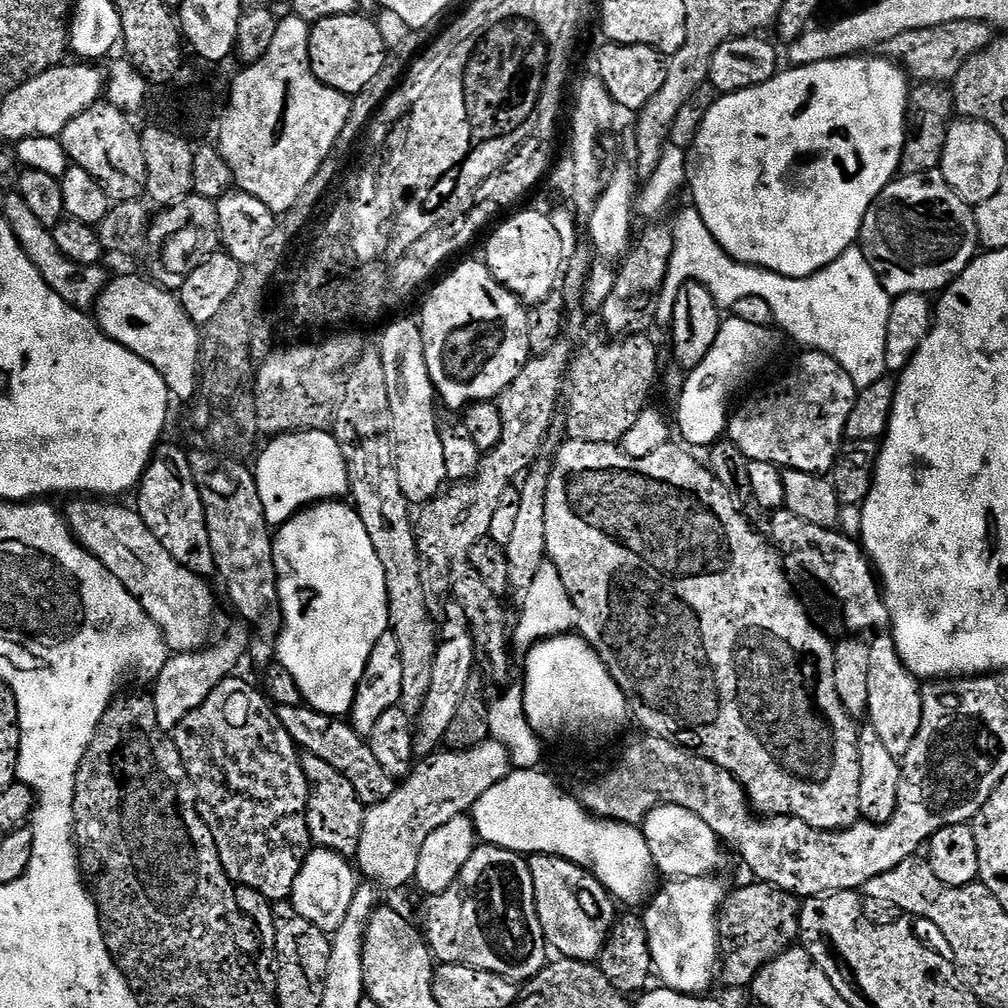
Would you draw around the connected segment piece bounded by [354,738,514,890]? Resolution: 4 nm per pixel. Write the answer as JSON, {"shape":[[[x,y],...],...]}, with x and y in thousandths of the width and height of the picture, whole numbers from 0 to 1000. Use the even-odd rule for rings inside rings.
{"shape":[[[487,732],[463,744],[437,744],[420,751],[394,777],[391,788],[387,788],[383,796],[375,796],[362,805],[351,850],[356,866],[387,883],[407,877],[412,872],[415,847],[419,847],[423,831],[427,831],[435,819],[442,819],[446,812],[467,807],[474,792],[478,792],[486,780],[501,774],[509,762],[504,741]]]}

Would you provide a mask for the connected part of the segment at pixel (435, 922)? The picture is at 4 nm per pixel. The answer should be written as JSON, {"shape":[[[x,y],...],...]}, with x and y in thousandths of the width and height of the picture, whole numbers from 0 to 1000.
{"shape":[[[473,838],[466,855],[458,859],[456,869],[441,885],[428,890],[425,914],[419,917],[429,947],[438,956],[461,956],[474,962],[486,962],[509,974],[523,974],[545,955],[546,938],[540,932],[538,915],[530,895],[530,871],[523,852],[517,846],[488,838]]]}

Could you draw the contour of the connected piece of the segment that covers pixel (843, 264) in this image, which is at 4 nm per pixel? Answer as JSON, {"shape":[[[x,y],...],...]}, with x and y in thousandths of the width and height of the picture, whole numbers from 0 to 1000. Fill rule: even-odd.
{"shape":[[[682,204],[671,214],[671,219],[666,219],[665,225],[667,228],[667,251],[665,252],[665,264],[661,268],[661,280],[657,284],[657,292],[653,300],[653,308],[651,309],[651,321],[663,323],[667,320],[667,313],[669,312],[669,300],[673,296],[673,288],[677,288],[677,284],[681,284],[687,278],[692,280],[696,284],[700,284],[700,288],[704,288],[704,292],[708,292],[708,300],[716,308],[725,308],[728,300],[732,300],[736,296],[760,296],[760,301],[766,309],[766,316],[769,324],[773,326],[779,334],[783,333],[786,337],[791,337],[792,340],[798,341],[799,346],[808,349],[818,349],[823,355],[827,355],[827,359],[831,359],[835,363],[835,367],[839,367],[839,371],[843,371],[843,375],[847,375],[850,386],[858,385],[859,383],[867,383],[867,379],[871,379],[881,369],[879,363],[879,323],[883,319],[883,308],[885,307],[886,295],[882,294],[881,289],[875,284],[875,280],[867,272],[867,268],[863,264],[863,260],[857,255],[857,250],[851,244],[840,246],[836,252],[827,260],[823,260],[823,264],[819,264],[815,268],[812,268],[806,274],[800,276],[784,276],[777,274],[771,270],[765,270],[760,266],[753,266],[747,262],[737,262],[730,258],[726,253],[718,248],[716,244],[708,236],[708,232],[704,232],[704,228],[700,228],[700,220],[696,220],[696,212],[692,212],[692,208],[688,204]]]}

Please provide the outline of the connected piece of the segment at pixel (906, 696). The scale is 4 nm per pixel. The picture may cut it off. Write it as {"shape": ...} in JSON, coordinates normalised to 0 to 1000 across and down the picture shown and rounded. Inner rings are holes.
{"shape":[[[869,629],[861,640],[863,645],[863,696],[861,710],[863,719],[871,726],[883,748],[896,752],[907,740],[907,732],[915,720],[915,679],[906,671],[897,657],[884,630]]]}

